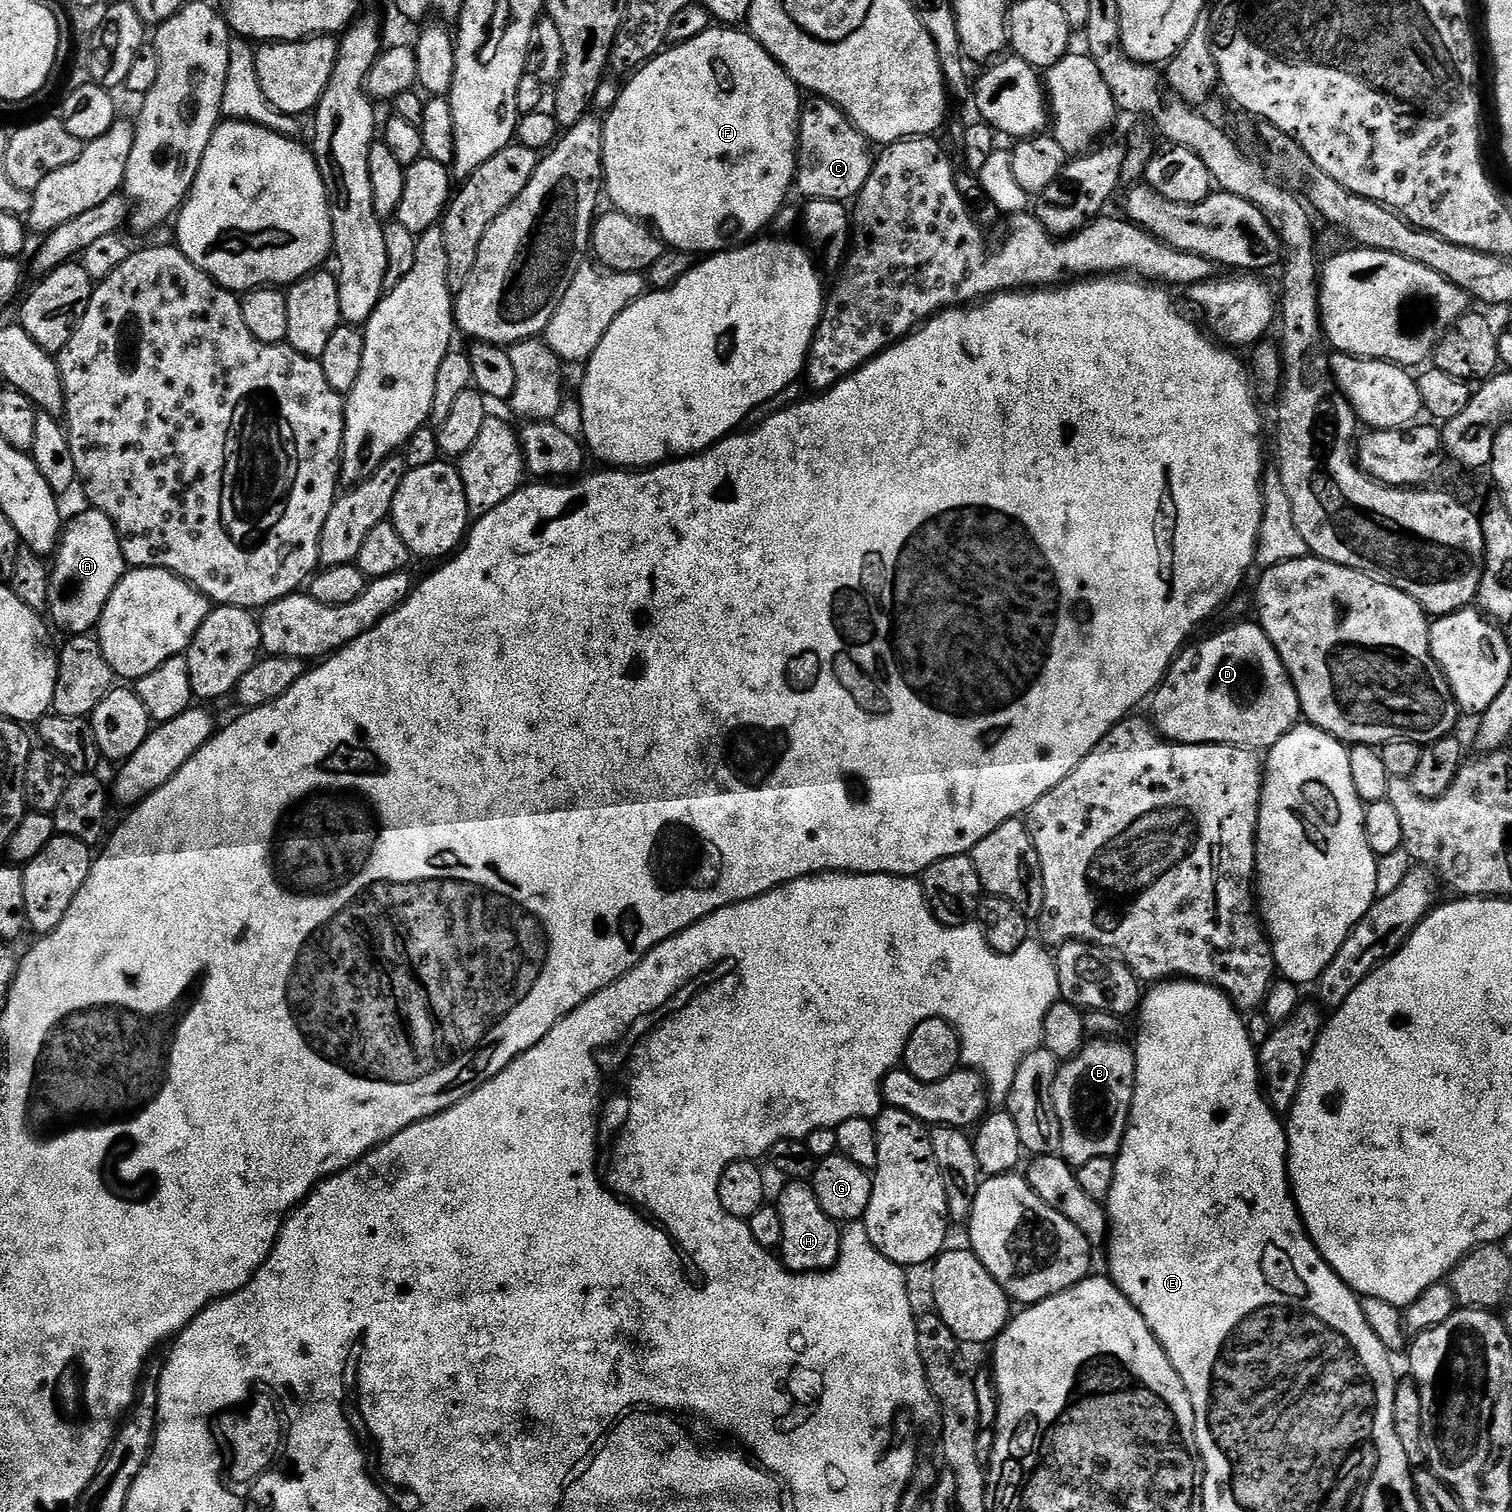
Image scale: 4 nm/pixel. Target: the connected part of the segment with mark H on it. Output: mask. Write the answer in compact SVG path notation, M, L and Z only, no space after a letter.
M793 1180L785 1183L780 1192L780 1247L779 1259L790 1272L826 1272L840 1257L842 1228L832 1220L818 1202L811 1183Z

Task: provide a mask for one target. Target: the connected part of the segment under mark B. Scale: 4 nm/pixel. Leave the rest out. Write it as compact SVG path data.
M1092 1038L1082 1051L1060 1065L1054 1082L1054 1110L1060 1123L1060 1151L1073 1166L1090 1158L1115 1157L1124 1141L1136 1089L1136 1054L1116 1038Z

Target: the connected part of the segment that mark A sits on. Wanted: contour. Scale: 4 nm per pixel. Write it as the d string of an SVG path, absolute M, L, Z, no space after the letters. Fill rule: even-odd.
M94 507L87 511L78 513L69 524L67 521L63 525L60 543L50 560L46 616L64 634L88 634L99 625L102 610L126 571L114 522Z

